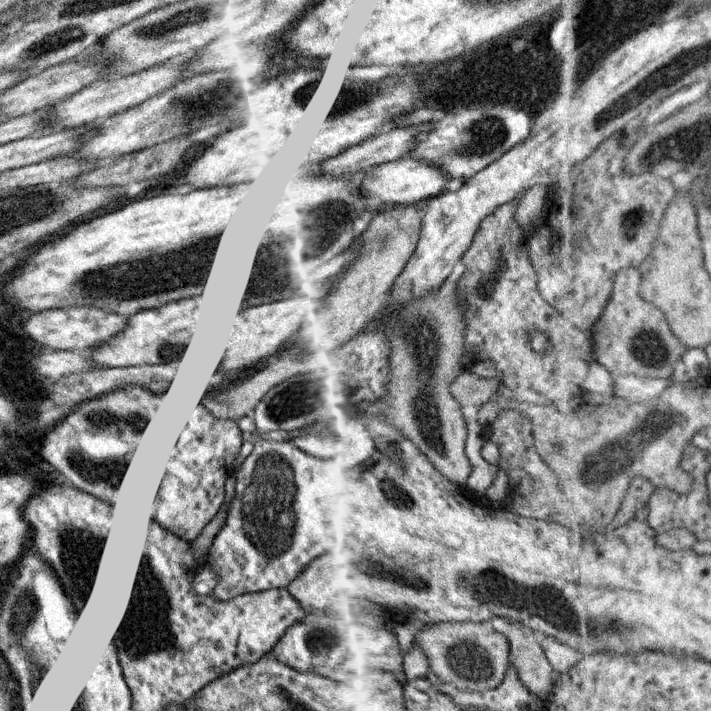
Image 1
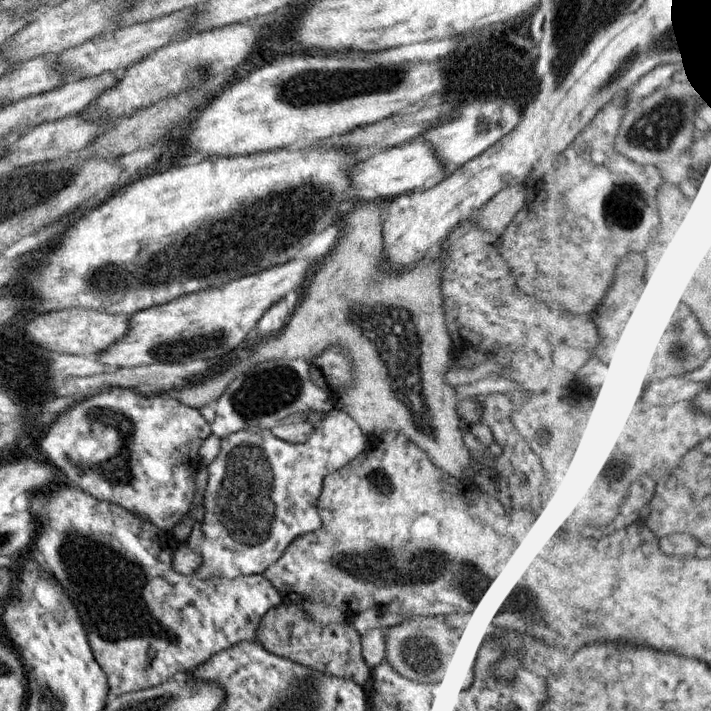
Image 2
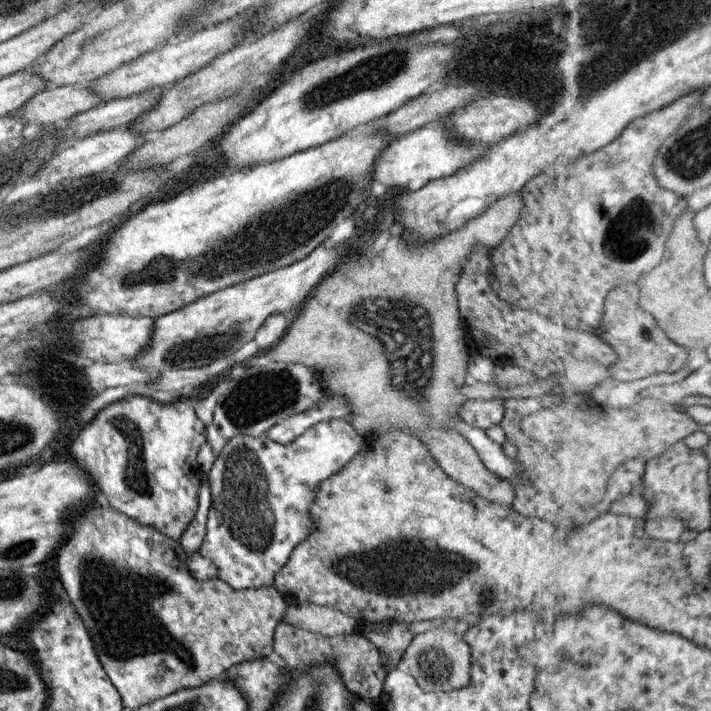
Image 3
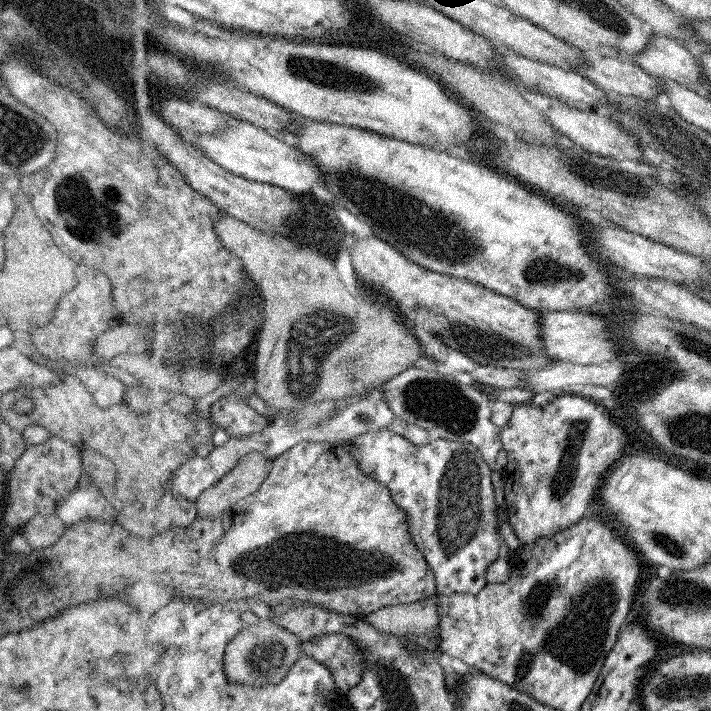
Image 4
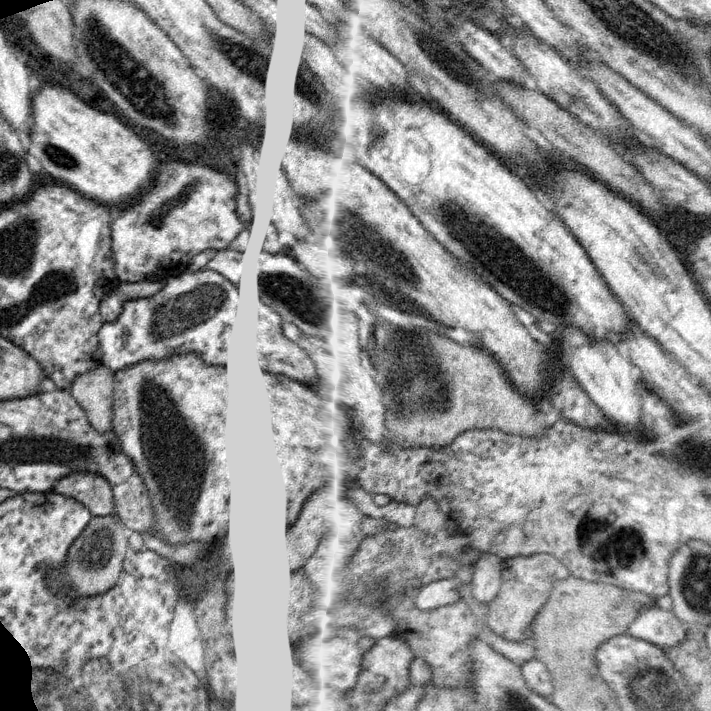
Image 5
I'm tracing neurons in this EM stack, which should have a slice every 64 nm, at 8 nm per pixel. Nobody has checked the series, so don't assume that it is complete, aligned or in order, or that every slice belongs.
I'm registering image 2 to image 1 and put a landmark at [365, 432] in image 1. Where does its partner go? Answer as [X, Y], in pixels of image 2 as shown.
[356, 428]

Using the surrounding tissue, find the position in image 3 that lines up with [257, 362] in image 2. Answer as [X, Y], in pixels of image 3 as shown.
[255, 365]

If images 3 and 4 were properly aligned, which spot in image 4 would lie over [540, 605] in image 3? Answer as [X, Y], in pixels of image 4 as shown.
[156, 604]

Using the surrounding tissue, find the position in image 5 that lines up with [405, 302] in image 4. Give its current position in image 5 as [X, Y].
[417, 280]

